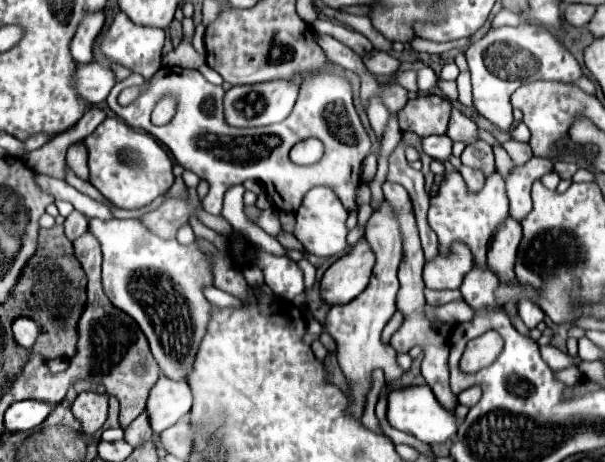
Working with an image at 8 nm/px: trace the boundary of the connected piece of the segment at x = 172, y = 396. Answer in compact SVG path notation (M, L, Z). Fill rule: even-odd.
M159 377L147 399L147 411L153 433L159 435L161 431L175 425L191 411L191 403L193 395L185 381L179 383L167 377Z

